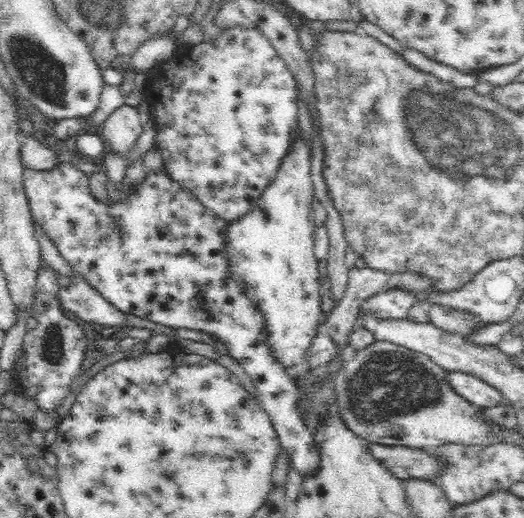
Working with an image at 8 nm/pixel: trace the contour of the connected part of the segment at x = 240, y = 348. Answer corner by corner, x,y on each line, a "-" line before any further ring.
59,162
51,170
37,170
31,168
24,168
22,175
22,184
24,185
24,192
28,197
28,203
35,217
36,221
44,228
44,231
48,234
50,239
58,247
60,254
66,261
73,267
74,272
82,273
91,285
101,293
101,295
109,300
116,309
119,309
124,315
134,314
140,318
149,320
156,324
162,324
170,328
186,328
191,330
198,330
205,332
209,335
217,335
217,338
224,343
225,349
231,352
233,358
238,359
240,365
245,369
246,375
249,375
254,387
258,390
259,400
262,402
262,406
267,413
270,413
271,419
274,421
275,429
278,430
279,437
281,438
281,446
291,454
291,460
293,467
303,479
314,479
318,475
322,468
323,450
319,447
315,436
311,430
305,428
297,410
295,410
295,401
297,401
296,385
293,385
285,375
283,368
279,364
275,363
275,360
271,359
271,355
268,349
264,348
264,345
260,344
260,317
256,314
256,309
253,309
251,300
247,300
247,296
243,296
240,293
239,284
235,284
235,280
228,279
227,266
224,265
223,248
220,247
220,231
227,223
223,220
217,220
211,212
204,211
203,205
199,204
199,201
195,198
191,198
191,193
183,190
179,184
173,182
171,178
167,177
167,172
160,174
147,174
146,180
135,188
135,191
130,195
123,195
122,200
119,203
101,204
95,202
95,198
91,195
88,175
85,175
85,171
75,167
70,162

